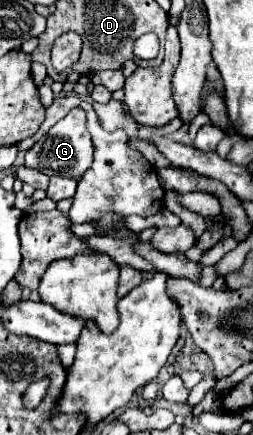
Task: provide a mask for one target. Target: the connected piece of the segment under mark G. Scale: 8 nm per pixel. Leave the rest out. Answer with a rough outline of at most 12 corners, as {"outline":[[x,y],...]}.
{"outline":[[72,109],[32,149],[26,165],[48,177],[82,179],[92,141]]}

